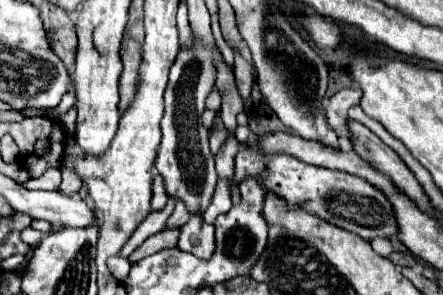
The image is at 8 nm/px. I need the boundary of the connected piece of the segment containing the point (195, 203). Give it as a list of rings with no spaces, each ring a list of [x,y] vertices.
[[[195,38],[195,46],[193,48],[187,48],[187,50],[179,52],[175,64],[171,66],[169,84],[165,88],[165,114],[163,114],[163,120],[161,120],[163,138],[161,138],[159,154],[157,154],[157,160],[155,160],[155,168],[163,176],[163,184],[165,184],[167,196],[177,200],[177,202],[183,202],[187,206],[187,212],[191,214],[189,222],[183,224],[181,230],[179,230],[177,248],[183,250],[183,252],[189,250],[191,254],[195,254],[197,258],[203,258],[203,260],[211,258],[211,254],[215,252],[215,236],[213,236],[215,234],[215,226],[207,224],[203,220],[203,212],[211,204],[211,198],[213,198],[213,192],[215,192],[215,184],[217,184],[217,172],[215,172],[213,152],[209,150],[209,140],[207,140],[209,130],[201,122],[201,114],[205,110],[205,98],[211,92],[211,88],[215,88],[215,66],[213,66],[215,58],[217,58],[217,54],[213,50],[207,50],[207,48],[199,46],[197,38]]]

